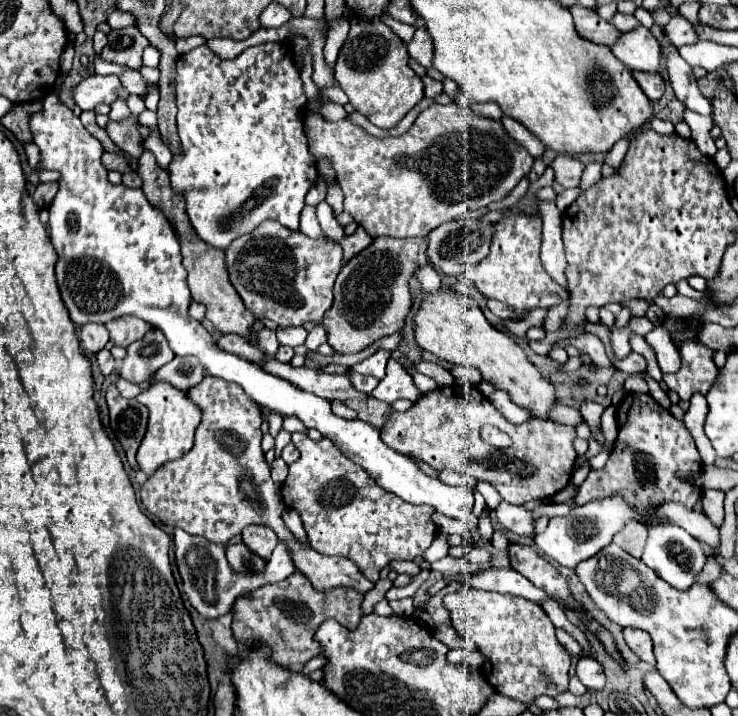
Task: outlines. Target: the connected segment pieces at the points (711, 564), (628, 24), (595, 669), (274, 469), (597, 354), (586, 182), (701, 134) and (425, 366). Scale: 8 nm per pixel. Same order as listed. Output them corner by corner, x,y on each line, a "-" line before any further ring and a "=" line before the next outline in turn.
710,559
710,561
706,561
704,569
700,571
700,577
696,577
696,583
708,583
710,579
714,581
714,579
718,579
720,571
722,571
722,567
716,563
716,559
=
616,13
614,19
612,19
612,23
614,23
616,29
620,29
622,33
626,33
626,31
630,31
630,29
636,29
636,27
640,25
634,15
624,15
624,13
=
582,657
576,667
576,677
582,681
582,685
588,687
588,691
600,691
606,685
606,677
602,671
602,665
594,657
=
276,457
271,464
271,477
277,486
281,486
288,475
288,465
281,457
=
585,333
579,338
569,338
557,342
553,347
567,348
568,346
575,346
583,350
590,357
593,364
602,367
616,368
614,363
607,357
604,345
598,336
592,333
=
594,161
594,163
588,163
586,165
586,169
584,169
584,177
582,177
582,181
580,181
580,189
588,189
590,185
594,185
596,181
600,181
600,177
602,177
602,163
598,163
598,161
=
686,109
686,111
684,111
684,121
690,125
690,129
692,129
692,141
694,141
698,147
700,153
704,153
706,157
714,157
718,149
716,145
714,145
714,139
710,137
712,119
700,117
698,113
=
420,361
416,363
416,369
428,377
432,377
438,387
450,387
450,385
456,385
458,379
454,377
454,373
450,369
444,369
442,365
438,363
432,363
432,361

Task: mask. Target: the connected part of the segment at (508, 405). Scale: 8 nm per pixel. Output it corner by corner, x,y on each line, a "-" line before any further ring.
500,389
490,397
490,403
510,421
510,423
524,423
528,421
532,415
528,413
528,409
520,409
520,405
516,405
508,393
500,393

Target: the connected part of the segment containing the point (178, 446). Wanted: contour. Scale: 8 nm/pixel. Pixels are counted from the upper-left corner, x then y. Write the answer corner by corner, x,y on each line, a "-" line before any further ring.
156,383
140,391
136,401
144,403
150,411
150,421
148,421
148,431
142,439
142,445
138,449
136,461
138,467
146,473
152,475
160,465
184,457
192,445
194,445
194,431
200,423
200,409
192,405
192,401
186,397
184,391
174,389
170,383

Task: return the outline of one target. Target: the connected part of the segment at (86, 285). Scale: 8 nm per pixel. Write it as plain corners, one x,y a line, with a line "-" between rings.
50,93
42,101
42,109
32,113
28,125
34,145
40,149
40,169
60,173
58,193
48,209
48,227
50,241
58,253
58,289
76,325
108,323
126,315
138,317
162,329
174,355
196,357
204,369
208,369
208,375
240,385
256,405
274,409
282,417
298,417
306,427
318,429
324,437
332,439
348,459
366,469
386,491
414,505
430,505
452,519
464,519
472,513
472,489
450,487
424,475
408,457
388,449
380,439
380,431
370,423
360,419
344,421
332,413
330,401
314,393
304,393
290,381
266,373
258,363
224,353
214,337
188,315
192,297
186,285
186,269
182,265
176,233
170,221
164,219
162,209
156,209
156,205
144,197
142,189
108,181
108,169
104,169
100,161
104,153
102,143
84,129
80,119
56,93

